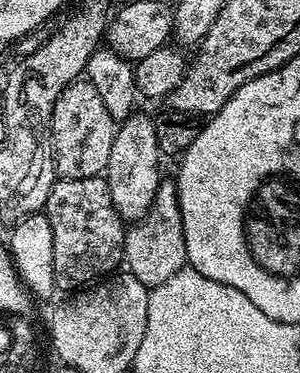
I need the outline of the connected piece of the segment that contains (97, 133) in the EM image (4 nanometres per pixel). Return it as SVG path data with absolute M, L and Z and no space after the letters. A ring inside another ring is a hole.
M79 78L74 83L67 85L62 93L56 98L56 106L52 110L52 118L50 119L50 141L54 144L54 162L57 175L61 179L66 178L86 178L101 175L108 166L108 154L112 154L112 142L114 141L114 133L116 131L116 122L112 118L112 114L108 114L108 109L104 107L104 101L100 99L100 94L96 94L96 86L92 86L90 81L85 78Z

